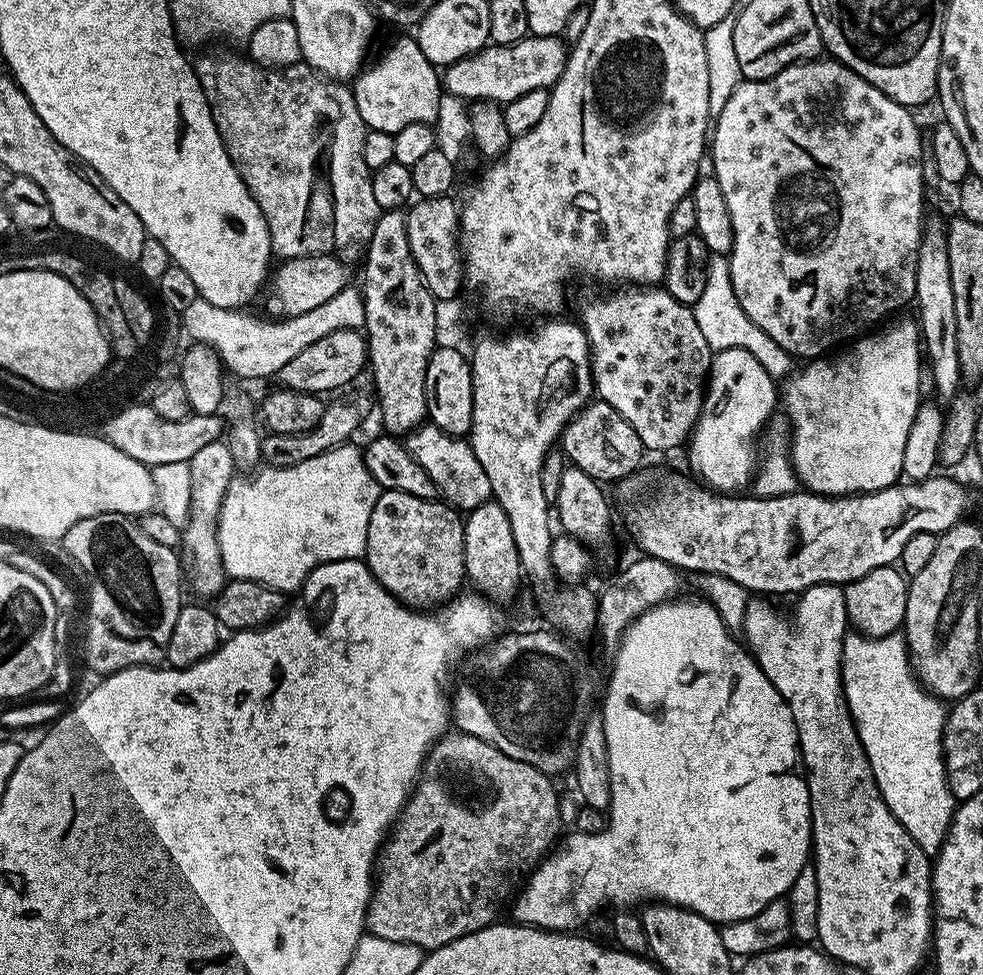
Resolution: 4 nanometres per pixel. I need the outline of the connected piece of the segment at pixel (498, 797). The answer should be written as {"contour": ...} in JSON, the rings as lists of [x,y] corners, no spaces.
{"contour":[[[452,730],[441,736],[432,745],[428,758],[424,762],[419,781],[412,789],[412,794],[408,797],[408,803],[405,804],[400,819],[392,825],[390,835],[383,841],[378,853],[378,859],[374,865],[372,901],[368,904],[367,931],[378,938],[386,938],[386,942],[406,942],[425,950],[431,950],[446,946],[466,934],[488,927],[499,917],[496,915],[499,914],[500,907],[504,903],[506,903],[505,905],[509,903],[508,892],[515,893],[518,886],[527,881],[528,877],[535,872],[537,864],[548,855],[561,835],[560,796],[552,784],[555,784],[553,777],[546,775],[542,770],[534,770],[534,766],[526,766],[526,762],[518,762],[518,758],[510,758],[506,754],[502,754],[502,750],[498,750],[473,736],[467,736],[462,731]]]}

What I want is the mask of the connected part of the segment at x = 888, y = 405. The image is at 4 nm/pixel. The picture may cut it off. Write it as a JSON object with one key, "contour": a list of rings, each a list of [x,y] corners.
{"contour":[[[915,319],[891,324],[869,331],[827,358],[809,359],[805,368],[797,367],[783,381],[782,412],[790,425],[792,468],[807,491],[820,496],[854,496],[889,488],[901,479],[907,435],[922,401],[922,339]]]}

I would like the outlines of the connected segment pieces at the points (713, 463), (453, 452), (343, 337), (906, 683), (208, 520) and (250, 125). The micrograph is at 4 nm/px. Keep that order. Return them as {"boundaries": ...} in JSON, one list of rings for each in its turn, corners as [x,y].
{"boundaries":[[[[722,350],[713,355],[706,383],[706,406],[690,437],[692,468],[700,472],[699,479],[709,489],[720,494],[741,491],[740,476],[749,479],[757,471],[758,437],[777,408],[777,381],[766,374],[754,354],[746,354],[746,350]]],[[[425,422],[408,433],[406,447],[418,462],[418,466],[422,466],[426,474],[430,474],[437,493],[461,513],[473,512],[478,506],[493,499],[490,478],[486,478],[486,470],[482,470],[482,462],[478,462],[478,457],[474,455],[467,439],[446,434],[438,426]]],[[[354,329],[336,330],[326,338],[311,343],[295,355],[286,366],[282,366],[275,374],[274,380],[281,388],[289,388],[295,392],[336,392],[339,388],[347,386],[351,380],[360,376],[360,371],[365,371],[368,364],[368,342],[363,331]]],[[[849,634],[844,638],[840,677],[844,683],[844,697],[852,715],[858,738],[864,747],[866,758],[872,767],[874,782],[894,818],[918,842],[922,851],[929,854],[939,852],[952,825],[952,814],[958,803],[948,785],[948,775],[944,769],[944,723],[948,717],[945,701],[933,696],[921,684],[912,670],[912,660],[908,656],[908,644],[903,635],[868,637]]],[[[223,439],[210,442],[210,446],[198,450],[198,454],[194,454],[194,458],[188,461],[188,465],[190,466],[192,508],[188,511],[188,522],[182,528],[182,548],[188,551],[189,560],[189,564],[188,560],[186,564],[186,580],[187,583],[188,580],[192,583],[193,590],[200,595],[197,597],[215,598],[226,583],[218,546],[216,521],[220,519],[220,507],[224,501],[224,495],[230,482],[237,475],[238,469]]],[[[247,55],[240,56],[204,56],[195,61],[196,77],[200,80],[202,90],[206,94],[206,102],[212,111],[212,117],[216,123],[218,134],[226,146],[226,154],[230,162],[238,170],[246,190],[258,202],[258,210],[266,218],[266,226],[270,230],[270,242],[272,251],[277,257],[284,260],[293,260],[299,256],[330,256],[343,253],[343,248],[352,248],[355,244],[367,245],[370,234],[378,222],[381,209],[374,199],[374,186],[372,185],[372,172],[364,161],[364,135],[366,129],[362,122],[362,114],[358,114],[358,106],[354,102],[354,94],[347,83],[339,80],[329,80],[320,75],[309,64],[291,64],[285,68],[263,68],[261,64],[255,64]]]]}

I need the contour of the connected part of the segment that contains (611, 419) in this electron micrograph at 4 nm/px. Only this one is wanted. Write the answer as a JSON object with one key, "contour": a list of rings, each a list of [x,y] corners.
{"contour":[[[597,399],[576,413],[576,416],[562,433],[562,451],[567,463],[578,470],[586,470],[590,478],[601,482],[613,480],[619,482],[633,475],[640,464],[640,459],[646,456],[645,448],[639,441],[633,426],[604,400]]]}

